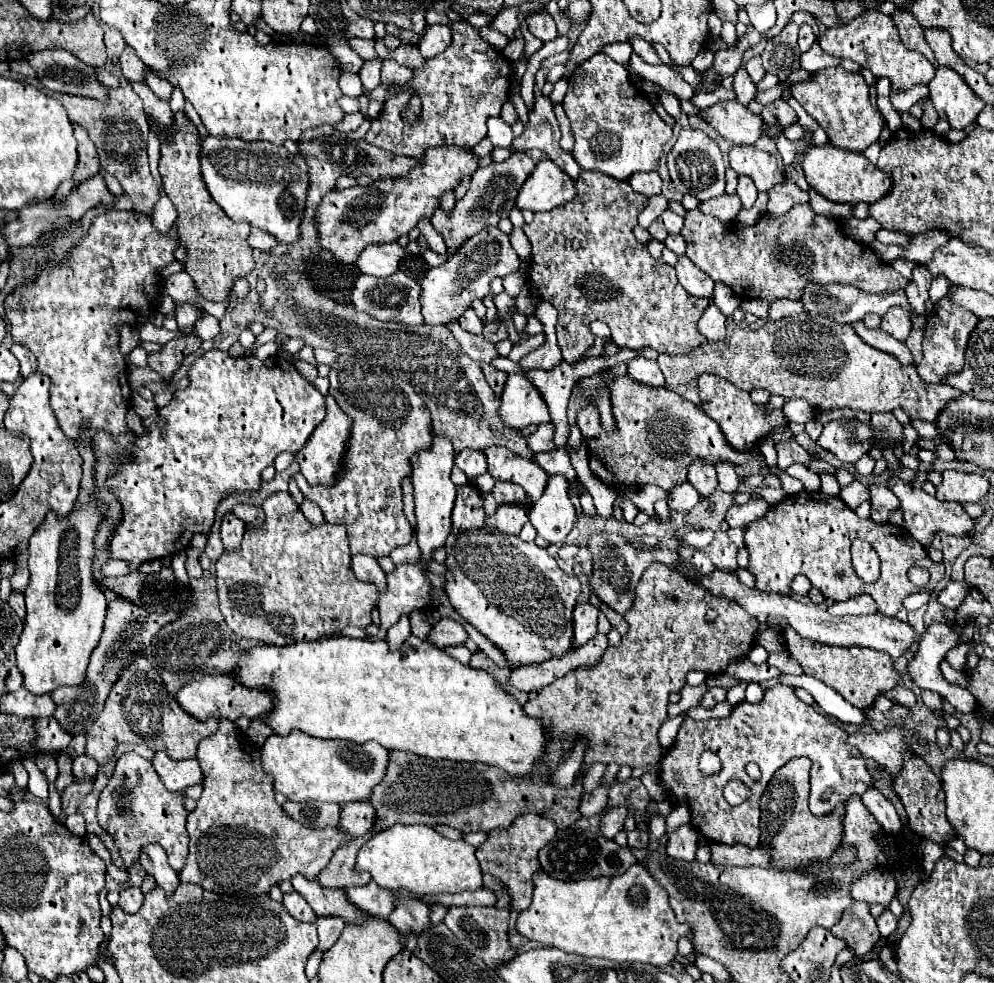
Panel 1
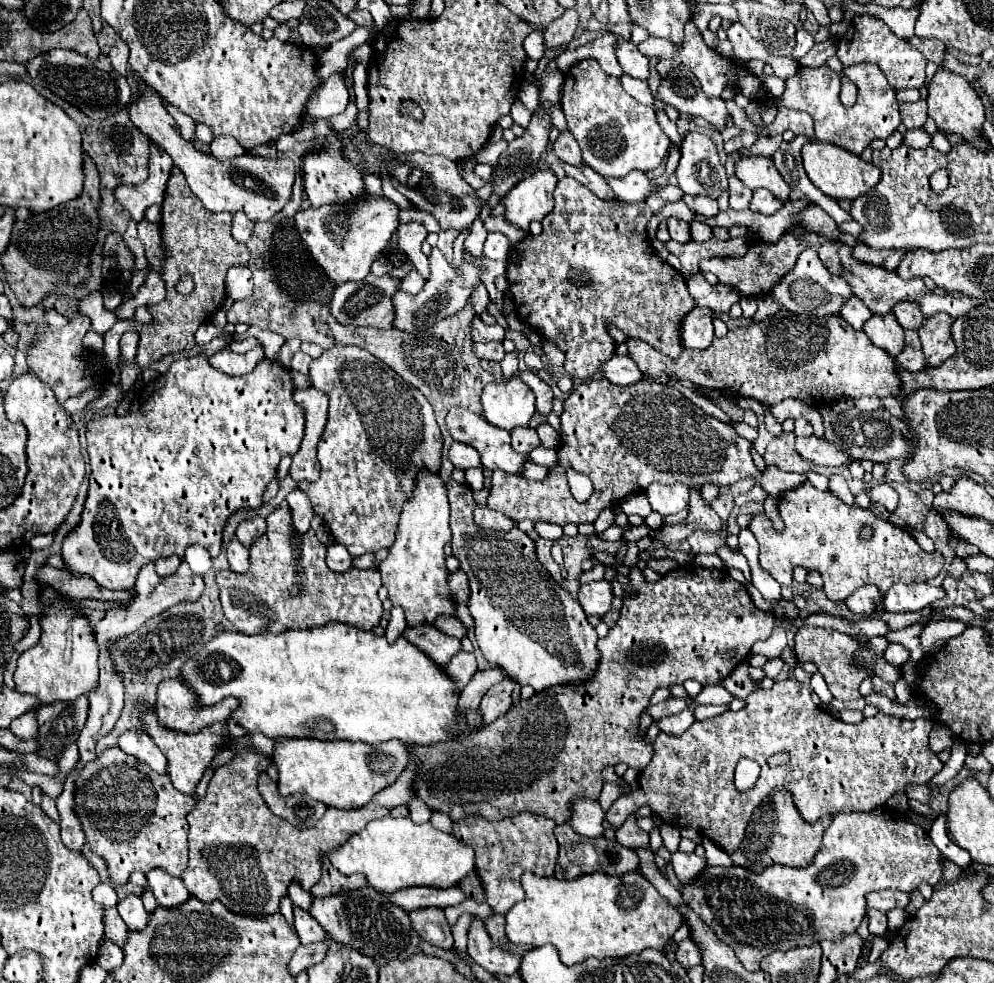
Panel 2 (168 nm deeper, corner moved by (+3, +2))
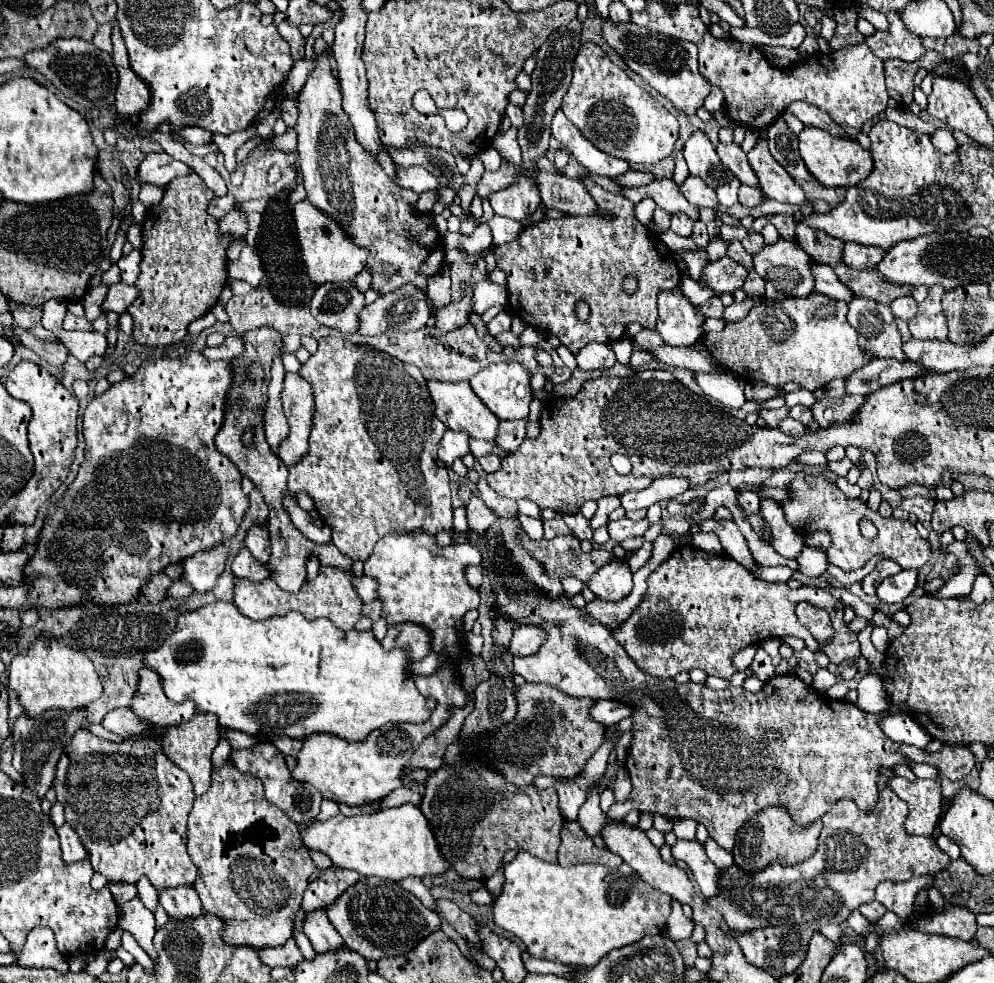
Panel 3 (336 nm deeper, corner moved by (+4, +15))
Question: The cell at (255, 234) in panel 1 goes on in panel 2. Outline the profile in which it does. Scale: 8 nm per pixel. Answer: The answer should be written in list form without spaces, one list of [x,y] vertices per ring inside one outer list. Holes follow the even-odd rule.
[[[234,214],[232,220],[232,236],[238,242],[248,242],[248,238],[254,232],[254,222],[250,218],[246,218],[246,214]]]

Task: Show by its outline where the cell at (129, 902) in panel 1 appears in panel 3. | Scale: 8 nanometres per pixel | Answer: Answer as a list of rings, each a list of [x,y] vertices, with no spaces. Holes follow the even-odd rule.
[[[139,897],[131,899],[119,909],[119,927],[129,931],[137,939],[137,943],[147,951],[147,955],[153,955],[155,917],[153,911],[149,911]]]

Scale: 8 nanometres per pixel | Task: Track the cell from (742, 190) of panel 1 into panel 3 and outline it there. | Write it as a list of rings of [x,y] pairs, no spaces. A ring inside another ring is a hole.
[[[733,177],[727,185],[719,187],[717,189],[717,199],[721,205],[725,207],[731,207],[737,203],[737,195],[739,195],[739,187],[741,187],[741,181],[737,181],[737,177]]]

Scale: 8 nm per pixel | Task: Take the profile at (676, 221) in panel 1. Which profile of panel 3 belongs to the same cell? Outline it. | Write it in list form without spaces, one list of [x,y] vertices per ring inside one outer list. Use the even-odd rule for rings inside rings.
[[[673,213],[673,217],[671,217],[671,229],[681,237],[689,237],[691,235],[693,223],[695,221],[685,213]]]

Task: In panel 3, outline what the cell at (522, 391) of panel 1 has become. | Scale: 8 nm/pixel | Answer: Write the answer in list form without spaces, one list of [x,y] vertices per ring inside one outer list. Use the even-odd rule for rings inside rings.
[[[509,361],[509,363],[495,363],[477,373],[471,379],[471,387],[475,395],[499,417],[505,421],[511,419],[525,419],[529,415],[529,403],[533,399],[533,391],[529,385],[529,371],[521,363]]]

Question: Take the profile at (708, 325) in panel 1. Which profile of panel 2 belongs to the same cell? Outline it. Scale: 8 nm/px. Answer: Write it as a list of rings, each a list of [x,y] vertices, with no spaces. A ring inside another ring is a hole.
[[[694,308],[686,318],[682,318],[682,346],[684,348],[708,348],[714,340],[714,326],[712,326],[712,310]]]

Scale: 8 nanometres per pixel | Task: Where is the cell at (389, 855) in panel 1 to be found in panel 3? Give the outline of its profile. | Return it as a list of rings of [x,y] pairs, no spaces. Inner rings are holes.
[[[413,803],[361,817],[335,815],[323,823],[313,823],[311,827],[307,827],[301,839],[309,849],[327,853],[333,865],[353,869],[363,877],[375,875],[381,879],[401,881],[405,877],[441,875],[451,867],[451,863],[441,855],[441,849],[425,815]]]

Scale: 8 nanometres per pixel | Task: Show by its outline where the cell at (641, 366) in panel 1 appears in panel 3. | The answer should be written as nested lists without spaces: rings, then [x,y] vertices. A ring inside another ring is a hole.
[[[589,343],[581,353],[575,355],[579,369],[583,371],[595,371],[595,369],[609,369],[615,365],[617,357],[611,349],[611,345],[601,345],[601,343]]]

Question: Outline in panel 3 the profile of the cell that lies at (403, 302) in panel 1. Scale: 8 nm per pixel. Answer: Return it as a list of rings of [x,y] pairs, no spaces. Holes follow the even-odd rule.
[[[353,281],[323,283],[311,299],[311,313],[327,327],[337,327],[343,333],[357,331],[359,313],[365,307],[365,295]]]

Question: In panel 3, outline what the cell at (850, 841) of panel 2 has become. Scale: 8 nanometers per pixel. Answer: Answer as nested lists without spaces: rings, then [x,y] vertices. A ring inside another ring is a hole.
[[[891,789],[879,791],[877,803],[871,811],[859,809],[857,803],[851,799],[839,799],[823,815],[819,849],[809,859],[795,865],[773,861],[759,873],[747,873],[737,865],[721,869],[717,881],[719,895],[707,897],[705,903],[725,917],[733,933],[747,933],[775,925],[799,925],[801,929],[813,931],[819,931],[821,927],[831,923],[839,925],[851,915],[851,911],[859,909],[859,905],[873,901],[879,881],[909,881],[911,877],[919,877],[925,873],[939,873],[949,865],[951,859],[939,849],[933,837],[917,837],[905,831],[907,815],[909,809],[905,801],[901,801]]]

